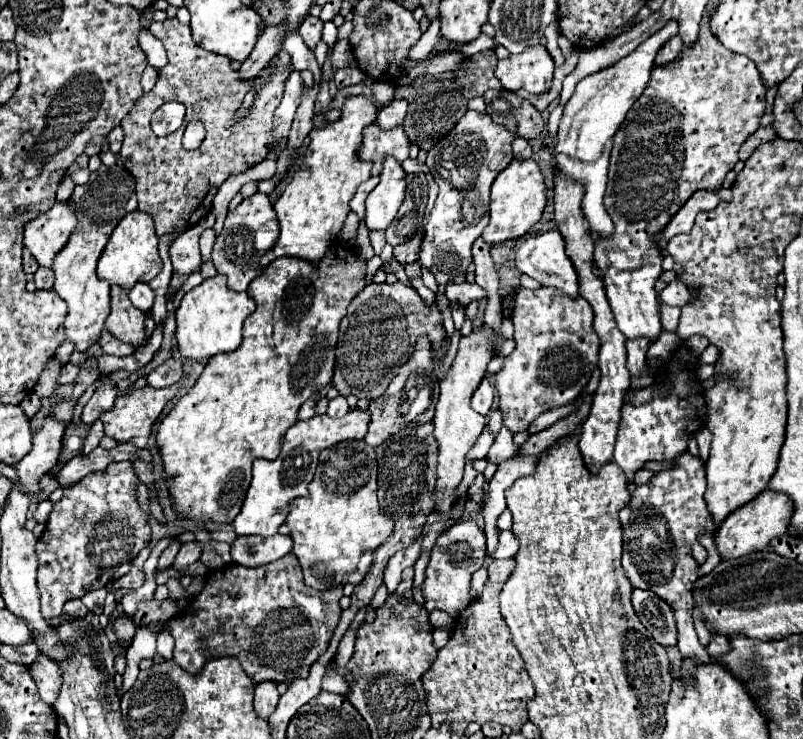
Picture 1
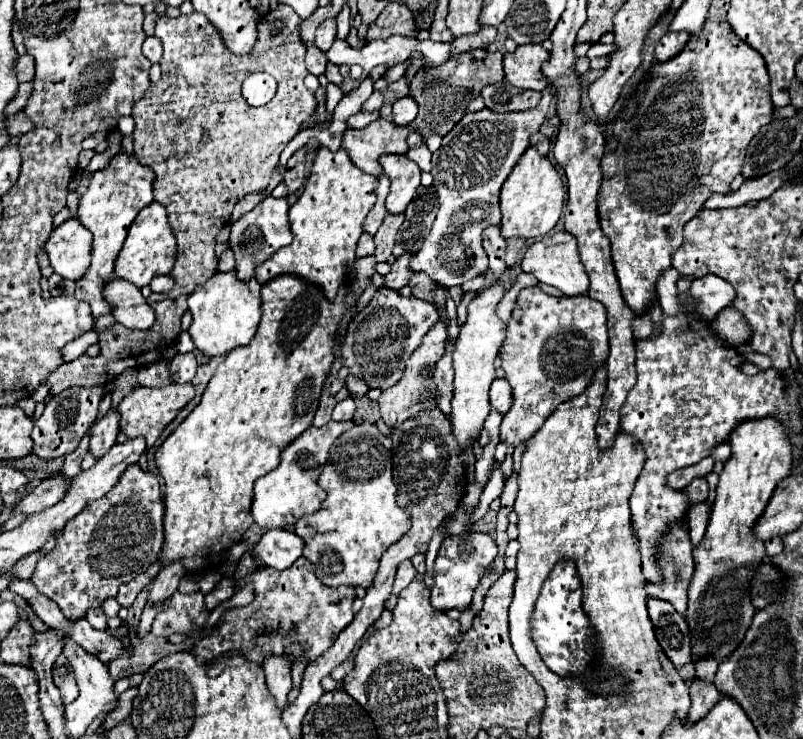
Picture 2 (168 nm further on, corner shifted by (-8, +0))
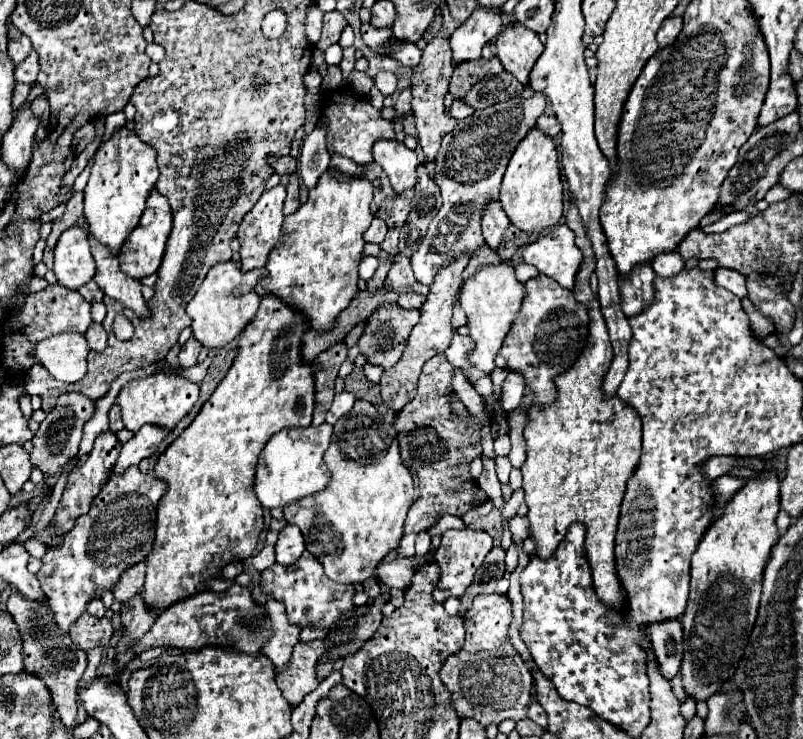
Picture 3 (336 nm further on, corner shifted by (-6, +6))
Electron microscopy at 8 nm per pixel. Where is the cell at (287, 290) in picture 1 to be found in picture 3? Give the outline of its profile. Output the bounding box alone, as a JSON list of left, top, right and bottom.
[143,296,315,610]

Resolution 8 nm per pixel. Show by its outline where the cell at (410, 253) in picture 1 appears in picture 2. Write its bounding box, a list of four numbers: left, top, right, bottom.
[383,254,411,290]

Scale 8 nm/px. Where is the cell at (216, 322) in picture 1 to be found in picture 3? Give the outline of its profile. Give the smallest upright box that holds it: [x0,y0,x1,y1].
[187,262,259,348]

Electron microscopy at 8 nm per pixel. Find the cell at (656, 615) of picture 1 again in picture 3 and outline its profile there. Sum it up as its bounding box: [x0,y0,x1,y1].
[649,620,683,678]

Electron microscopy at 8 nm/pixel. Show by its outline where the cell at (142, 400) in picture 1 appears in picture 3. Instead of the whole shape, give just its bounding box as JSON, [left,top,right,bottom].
[117,374,199,432]

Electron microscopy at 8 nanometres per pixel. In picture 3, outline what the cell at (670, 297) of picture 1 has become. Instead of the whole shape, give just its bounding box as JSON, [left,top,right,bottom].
[715,268,747,298]

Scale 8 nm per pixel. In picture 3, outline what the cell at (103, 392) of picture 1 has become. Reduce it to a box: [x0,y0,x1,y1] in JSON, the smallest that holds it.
[53,430,121,536]

